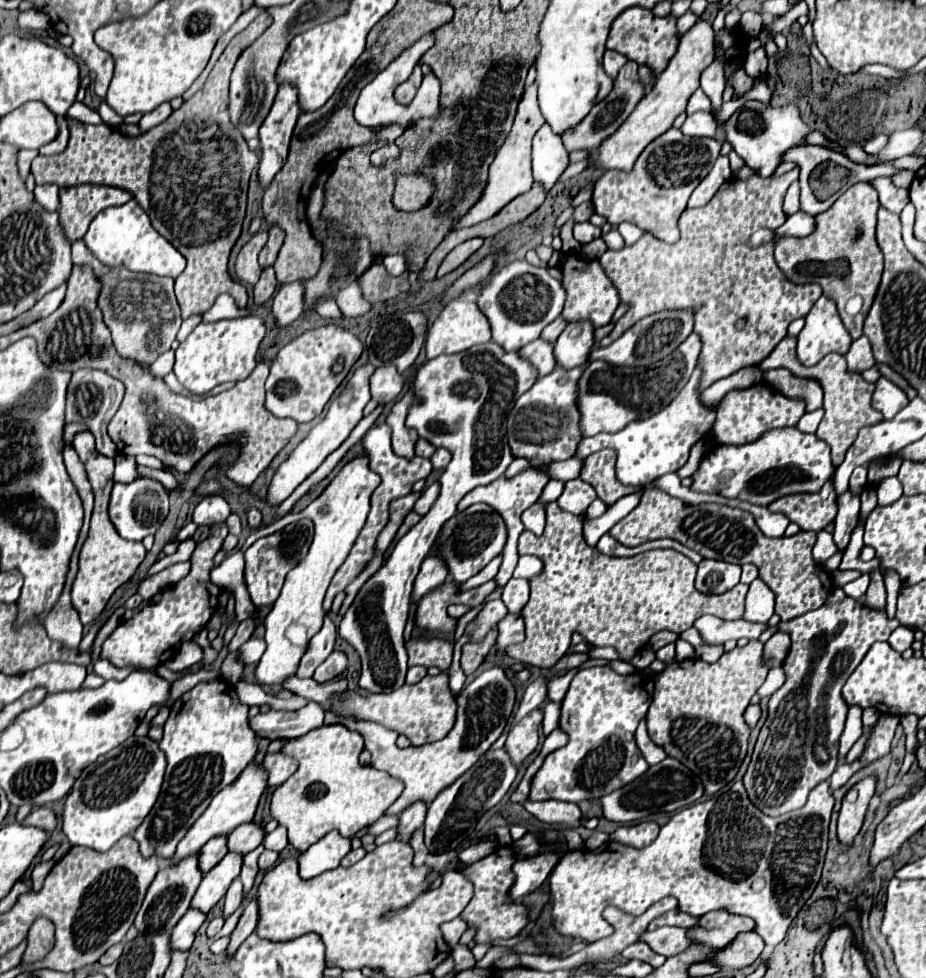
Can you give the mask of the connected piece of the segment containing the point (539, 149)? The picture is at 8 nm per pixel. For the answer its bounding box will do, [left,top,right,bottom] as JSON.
[533,124,569,192]

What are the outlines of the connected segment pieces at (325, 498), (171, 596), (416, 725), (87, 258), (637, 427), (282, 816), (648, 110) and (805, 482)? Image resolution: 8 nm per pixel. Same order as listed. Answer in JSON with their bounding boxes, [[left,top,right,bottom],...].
[[241,456,381,686],[101,524,227,668],[333,672,457,746],[73,240,181,364],[577,366,719,486],[271,724,401,852],[589,20,715,172],[693,428,833,506]]

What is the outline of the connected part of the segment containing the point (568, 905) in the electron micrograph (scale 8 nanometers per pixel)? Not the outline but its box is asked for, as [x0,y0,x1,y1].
[549,780,835,948]

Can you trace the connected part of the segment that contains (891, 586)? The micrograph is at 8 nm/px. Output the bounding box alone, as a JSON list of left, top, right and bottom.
[884,570,901,618]

